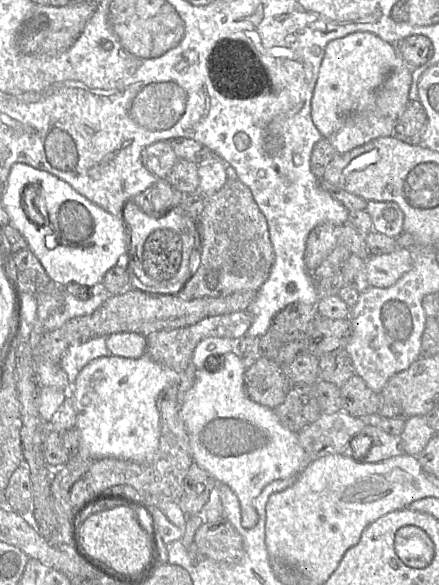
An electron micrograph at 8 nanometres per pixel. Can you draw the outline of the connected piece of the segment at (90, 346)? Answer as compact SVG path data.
M106 337L92 338L76 346L70 346L60 360L60 366L65 371L71 386L74 384L82 368L95 358L111 356L106 347Z

